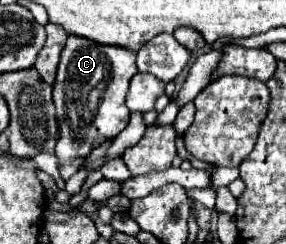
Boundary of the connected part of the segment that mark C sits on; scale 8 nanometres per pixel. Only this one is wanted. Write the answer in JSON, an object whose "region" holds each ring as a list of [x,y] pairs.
{"region":[[[69,36],[61,54],[57,80],[53,84],[53,102],[57,108],[57,120],[61,138],[57,140],[55,154],[61,162],[61,178],[67,180],[85,164],[85,156],[107,138],[115,138],[129,122],[129,108],[125,106],[125,94],[131,76],[137,72],[135,52],[123,46],[103,46],[81,36]]]}

